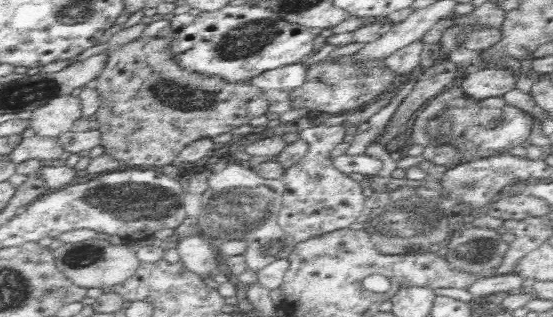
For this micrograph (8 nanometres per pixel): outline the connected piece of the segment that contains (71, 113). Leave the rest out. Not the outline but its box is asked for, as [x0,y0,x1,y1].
[30,94,82,138]

